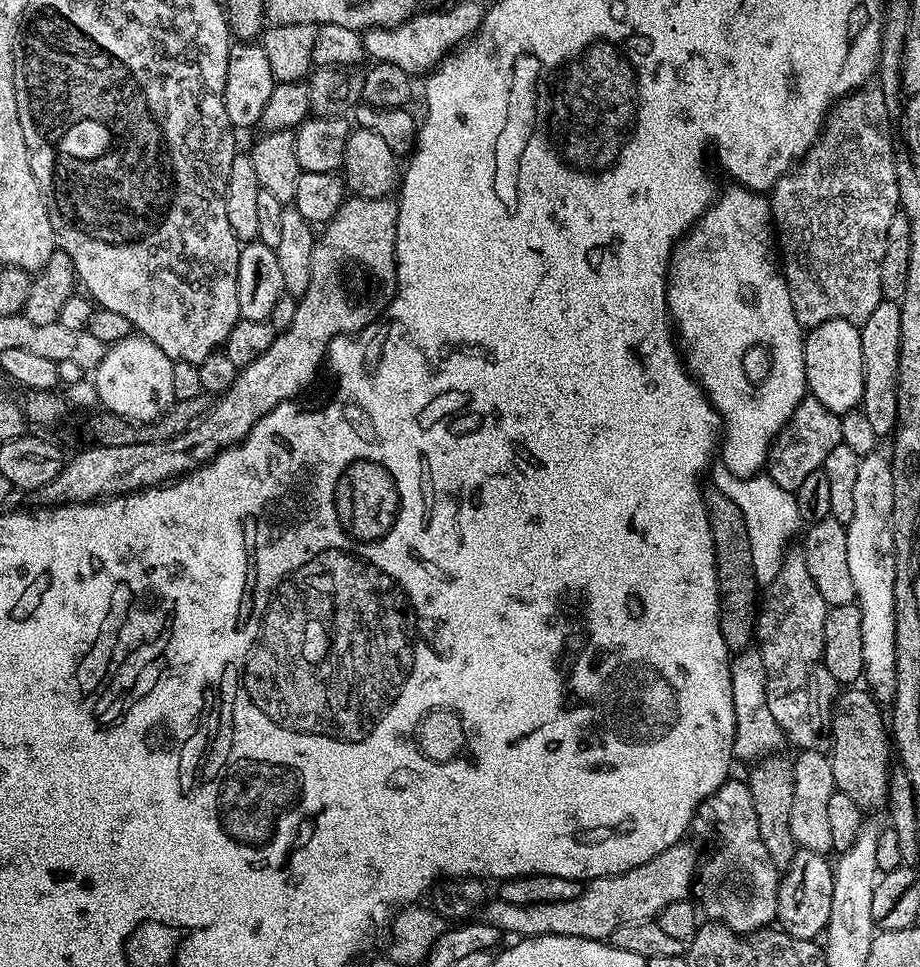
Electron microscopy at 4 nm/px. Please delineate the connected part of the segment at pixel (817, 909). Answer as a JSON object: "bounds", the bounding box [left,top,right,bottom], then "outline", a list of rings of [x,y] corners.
{"bounds":[776,848,834,940],"outline":[[[797,848],[788,868],[783,869],[778,890],[776,920],[783,931],[799,940],[816,940],[830,922],[830,901],[834,898],[834,868],[823,852]]]}

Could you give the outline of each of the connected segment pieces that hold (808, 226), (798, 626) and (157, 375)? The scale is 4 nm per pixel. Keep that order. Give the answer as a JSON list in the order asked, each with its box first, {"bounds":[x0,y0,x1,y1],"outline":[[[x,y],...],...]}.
[{"bounds":[770,86,900,330],"outline":[[[865,86],[856,89],[843,100],[837,100],[824,121],[824,127],[819,140],[813,144],[805,156],[789,171],[788,175],[777,180],[770,193],[774,232],[778,237],[778,260],[782,265],[784,281],[790,290],[790,302],[794,310],[794,318],[798,318],[801,328],[807,330],[816,328],[827,320],[845,320],[854,325],[861,325],[870,318],[874,306],[878,306],[882,299],[882,282],[880,281],[880,267],[882,258],[886,254],[886,234],[890,230],[890,222],[898,215],[900,208],[898,182],[895,181],[894,145],[892,146],[892,128],[887,112],[886,102],[883,100],[883,90],[879,86]]]},{"bounds":[755,555,838,750],"outline":[[[785,555],[778,574],[763,589],[756,613],[755,639],[766,672],[766,701],[787,743],[800,750],[820,750],[829,743],[832,730],[832,705],[838,695],[836,679],[824,665],[824,623],[829,606],[814,584],[803,555]]]},{"bounds":[94,334,176,424],"outline":[[[139,334],[122,338],[105,351],[102,362],[94,370],[98,398],[103,411],[113,412],[127,420],[149,424],[176,403],[172,388],[172,361],[154,342]]]}]

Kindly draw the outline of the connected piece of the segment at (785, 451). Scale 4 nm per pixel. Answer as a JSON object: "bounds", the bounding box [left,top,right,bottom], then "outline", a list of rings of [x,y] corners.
{"bounds":[766,395,841,492],"outline":[[[805,395],[803,402],[784,423],[784,429],[776,435],[776,441],[768,451],[766,475],[778,486],[782,486],[782,490],[795,492],[798,486],[802,486],[802,482],[806,482],[806,478],[810,478],[810,474],[823,469],[830,450],[841,444],[841,438],[840,416],[826,410],[826,406],[822,406],[822,402],[818,402],[812,395]]]}

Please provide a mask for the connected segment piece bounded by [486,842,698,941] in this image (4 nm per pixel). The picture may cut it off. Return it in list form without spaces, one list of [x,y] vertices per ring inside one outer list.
[[[674,842],[662,854],[649,856],[642,866],[634,866],[617,876],[603,876],[597,880],[589,880],[574,898],[566,902],[550,902],[549,904],[511,904],[499,898],[493,899],[487,905],[487,923],[499,928],[501,933],[513,932],[513,937],[527,938],[529,936],[573,936],[587,940],[607,941],[618,930],[618,926],[630,926],[630,922],[655,921],[670,902],[689,899],[698,876],[698,860],[696,852],[688,842]]]

